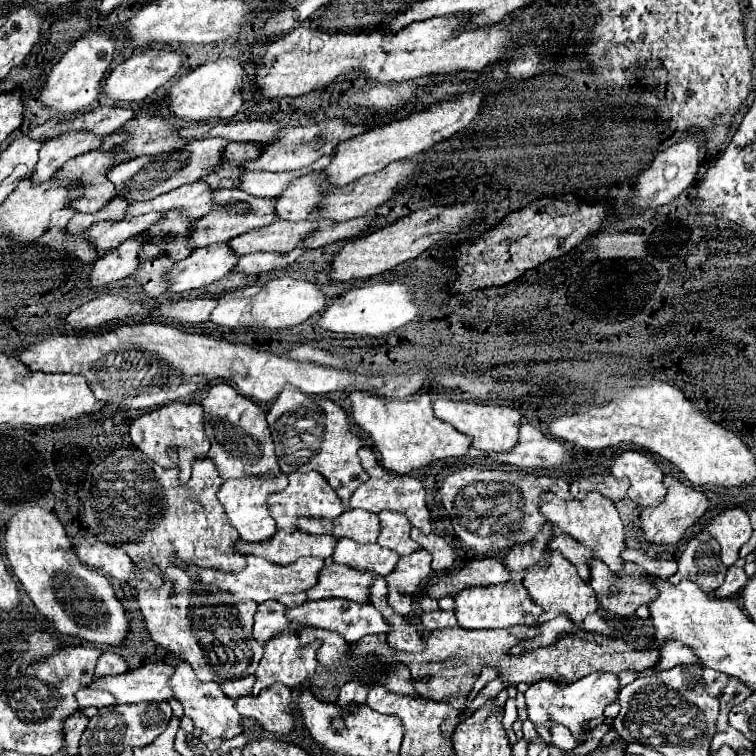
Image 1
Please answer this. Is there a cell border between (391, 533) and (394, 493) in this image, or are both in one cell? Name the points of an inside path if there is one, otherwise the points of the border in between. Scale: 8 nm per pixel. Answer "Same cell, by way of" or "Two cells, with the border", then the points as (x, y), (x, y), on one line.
Two cells, with the border (379, 514), (385, 510), (399, 511), (400, 513), (406, 515), (408, 521), (410, 521), (413, 528)

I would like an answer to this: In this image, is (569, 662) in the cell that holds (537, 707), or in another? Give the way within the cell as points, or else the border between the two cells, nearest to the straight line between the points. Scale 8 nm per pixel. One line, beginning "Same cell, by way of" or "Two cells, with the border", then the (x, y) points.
Two cells, with the border (530, 686), (543, 680), (545, 682), (557, 683), (559, 686), (568, 686), (570, 683), (579, 681), (583, 676), (588, 676), (595, 672), (618, 676)

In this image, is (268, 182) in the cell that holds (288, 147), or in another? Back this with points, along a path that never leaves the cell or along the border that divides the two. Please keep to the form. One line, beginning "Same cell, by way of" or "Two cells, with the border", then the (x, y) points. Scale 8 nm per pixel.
Two cells, with the border (245, 170), (261, 172), (293, 171), (312, 165), (320, 157), (331, 156)

